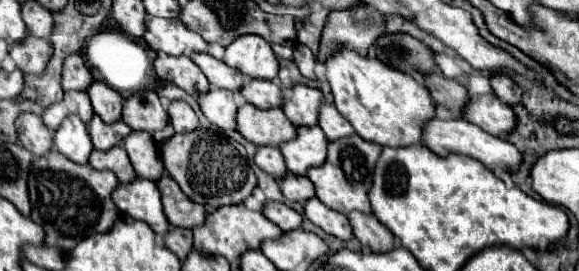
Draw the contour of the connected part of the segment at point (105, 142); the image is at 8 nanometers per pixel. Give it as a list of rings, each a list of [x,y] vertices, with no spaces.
[[[95,115],[95,119],[89,121],[87,127],[89,127],[89,135],[93,139],[93,147],[101,149],[101,151],[107,151],[107,149],[119,145],[131,133],[131,129],[125,127],[123,121],[103,123],[99,115]]]

